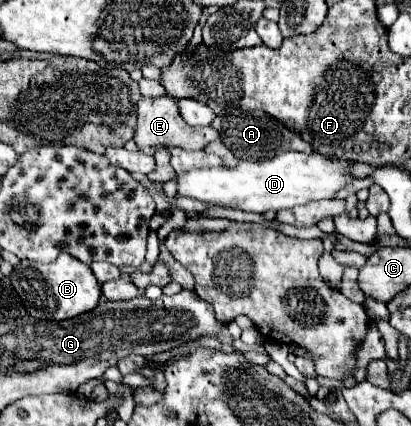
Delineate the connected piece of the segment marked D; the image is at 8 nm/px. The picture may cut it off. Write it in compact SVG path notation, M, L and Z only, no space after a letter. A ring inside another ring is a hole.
M288 151L270 161L252 163L240 161L238 167L210 167L192 169L178 177L178 195L194 197L206 203L216 203L224 207L238 207L244 211L264 213L268 209L282 211L296 205L306 205L318 199L334 199L340 189L350 185L356 177L352 175L352 165L346 159L332 159L320 153L298 153Z

